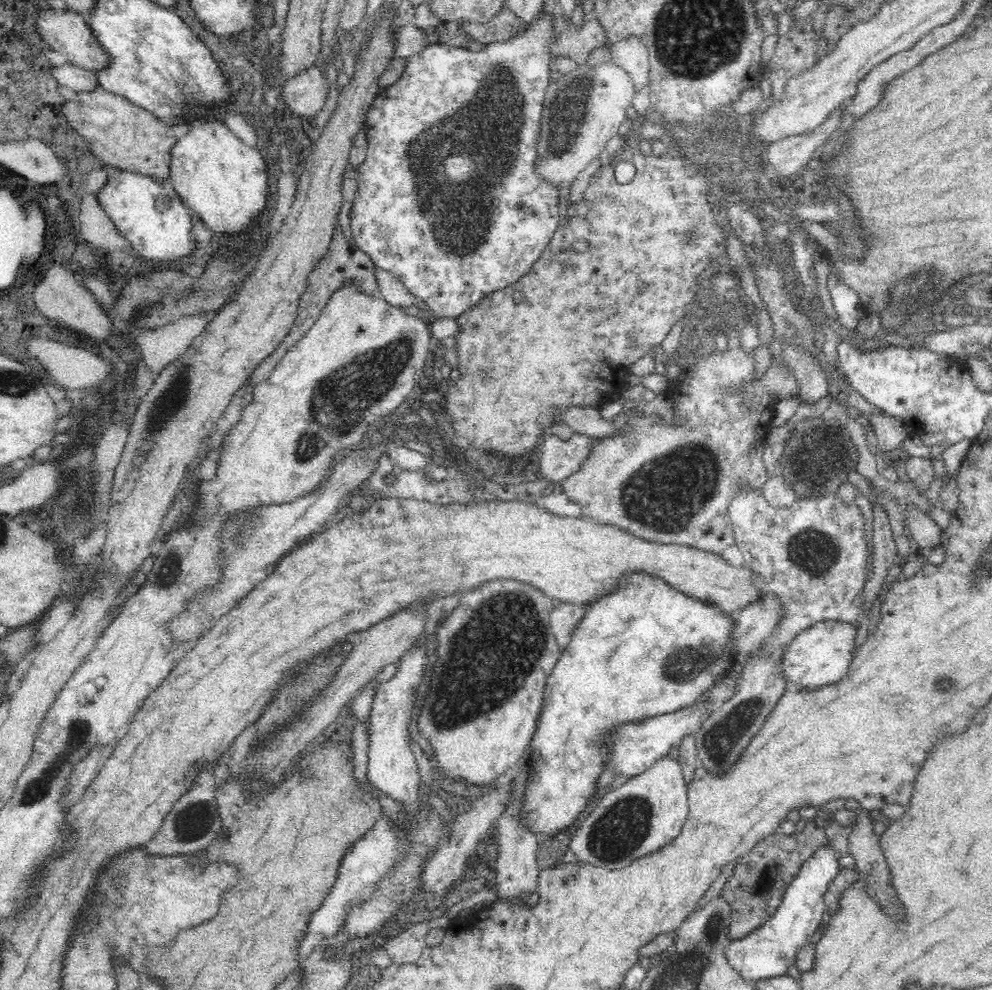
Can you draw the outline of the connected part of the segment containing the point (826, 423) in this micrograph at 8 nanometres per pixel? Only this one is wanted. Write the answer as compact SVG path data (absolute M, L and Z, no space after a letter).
M806 417L794 424L790 437L784 442L784 446L777 450L777 462L782 465L782 477L786 479L786 485L792 485L796 493L796 501L806 497L823 497L828 493L836 493L837 488L847 480L849 472L856 471L858 451L850 438L845 426L838 419L824 420L819 417Z

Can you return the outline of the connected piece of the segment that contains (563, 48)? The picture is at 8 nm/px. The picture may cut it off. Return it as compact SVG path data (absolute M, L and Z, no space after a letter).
M593 11L585 15L579 29L576 29L570 17L558 17L557 14L554 14L551 36L549 51L552 57L571 58L578 65L586 62L588 54L594 48L608 46L609 42L604 27L600 25Z

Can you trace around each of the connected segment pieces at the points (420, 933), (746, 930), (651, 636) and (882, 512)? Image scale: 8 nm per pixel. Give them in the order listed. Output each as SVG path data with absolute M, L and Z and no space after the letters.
M445 913L439 918L432 918L428 922L414 923L406 926L403 932L393 934L384 941L388 956L394 963L410 964L418 961L425 951L426 936L432 928L439 927L445 930L451 921Z
M811 819L786 840L781 829L766 836L751 851L737 859L733 873L724 884L720 895L730 903L730 941L747 937L759 926L762 926L776 912L783 900L786 888L800 870L800 866L812 858L818 848L828 843L824 834L824 825L816 826Z
M643 572L636 574L626 574L618 582L618 590L602 596L588 605L584 605L584 618L578 622L576 630L570 640L570 644L564 648L553 671L548 676L544 692L544 703L542 703L542 713L537 723L537 729L533 734L532 754L529 758L529 779L525 784L525 791L521 800L520 819L522 825L531 830L537 838L548 836L554 838L560 834L564 828L572 826L578 816L584 812L584 808L592 802L594 792L596 792L596 782L604 769L606 762L610 760L611 751L609 748L610 732L616 730L616 726L624 722L638 722L650 719L659 715L666 715L677 712L678 710L692 707L700 698L712 688L725 675L725 672L736 662L739 657L733 654L733 642L731 642L731 632L733 631L734 617L724 614L713 604L706 604L701 600L696 600L671 586L666 584L665 580L657 576L648 576Z
M871 501L871 504L873 505L873 534L871 540L874 550L873 569L862 593L863 609L867 613L872 608L872 603L876 600L876 596L880 594L884 584L886 585L888 570L896 564L896 554L898 554L886 510L879 507L879 504L874 501Z

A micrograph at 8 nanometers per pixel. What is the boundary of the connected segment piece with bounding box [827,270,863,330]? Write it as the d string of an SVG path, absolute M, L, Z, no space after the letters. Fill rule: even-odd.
M833 270L829 274L827 286L830 292L832 292L833 307L840 320L842 320L843 329L855 330L859 320L863 317L858 294L854 290L850 290L848 286L840 284ZM830 282L834 282L834 284L830 284Z

